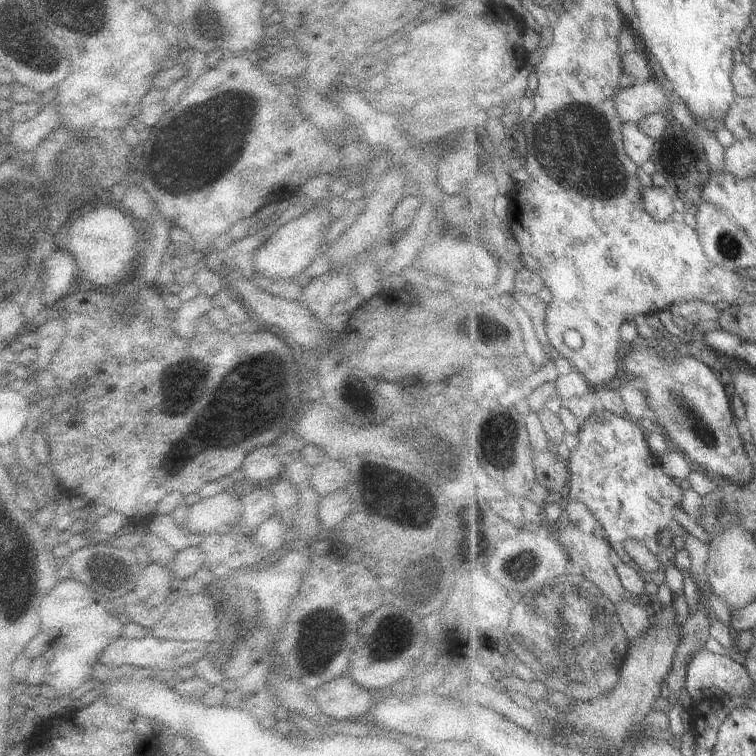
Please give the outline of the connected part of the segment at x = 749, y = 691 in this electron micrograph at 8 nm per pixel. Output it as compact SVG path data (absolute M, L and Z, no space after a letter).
M706 648L702 649L689 666L687 690L699 704L707 700L705 690L716 687L726 693L734 693L742 697L752 697L755 694L755 680L746 665L738 664L729 654L713 653Z

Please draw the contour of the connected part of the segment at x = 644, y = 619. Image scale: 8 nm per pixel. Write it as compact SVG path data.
M620 601L617 604L617 611L631 641L644 637L649 627L653 625L654 614L650 605L642 606L633 601Z

